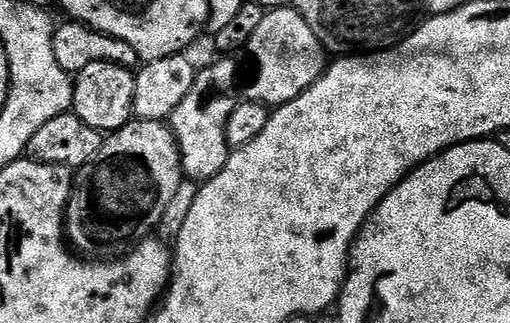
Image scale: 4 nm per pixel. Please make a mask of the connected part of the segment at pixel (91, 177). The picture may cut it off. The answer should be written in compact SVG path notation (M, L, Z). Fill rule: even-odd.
M133 120L126 123L122 129L111 131L105 137L98 160L93 162L90 168L85 168L75 175L72 196L66 211L67 241L88 260L121 257L126 248L144 241L155 231L152 229L163 220L168 205L175 200L176 193L180 190L180 181L184 182L185 178L179 142L167 121Z

